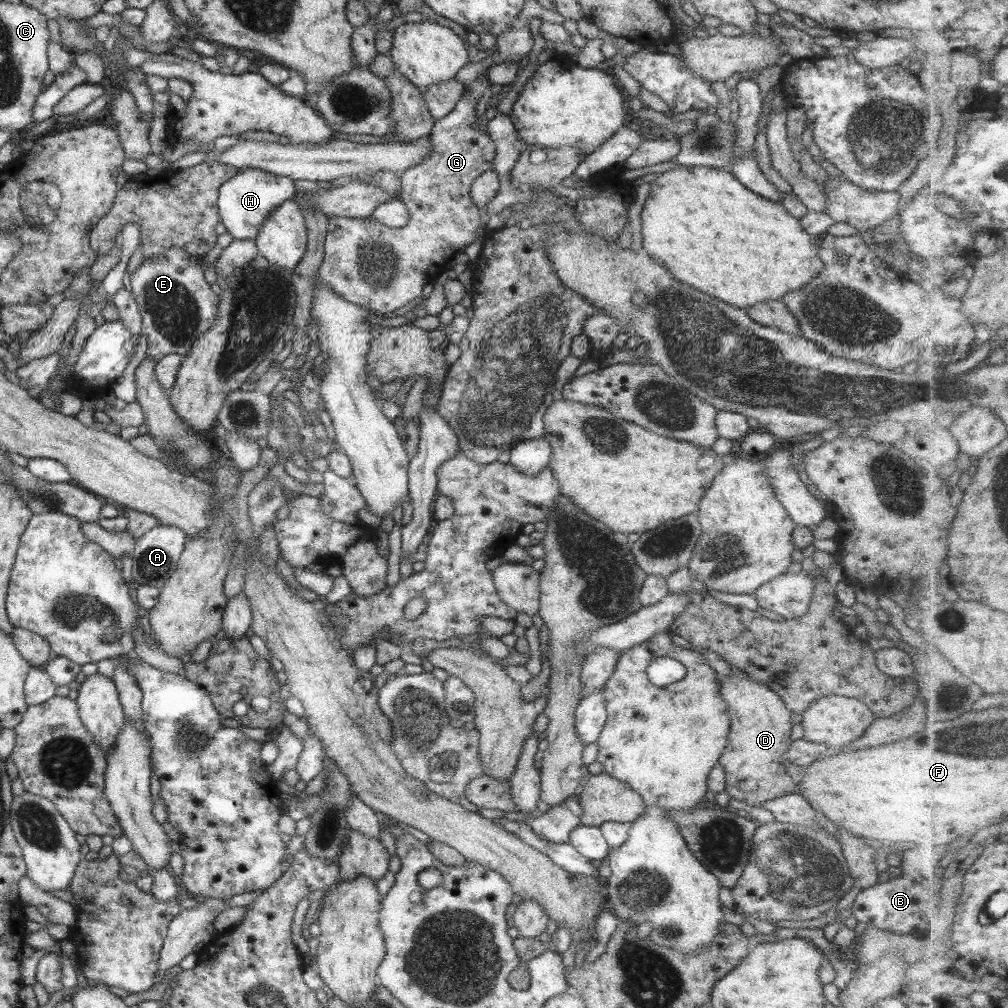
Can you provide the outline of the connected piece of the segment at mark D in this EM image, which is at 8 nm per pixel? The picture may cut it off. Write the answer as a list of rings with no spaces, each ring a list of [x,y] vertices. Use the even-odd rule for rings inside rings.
[[[732,673],[720,678],[719,694],[726,704],[731,721],[728,743],[718,763],[724,769],[726,792],[729,796],[750,806],[760,807],[768,800],[797,792],[798,786],[795,777],[788,775],[785,769],[788,763],[784,754],[793,744],[790,739],[793,724],[791,720],[792,712],[786,708],[782,698],[779,698],[778,694],[769,690],[768,687],[752,682],[750,678],[736,677]]]

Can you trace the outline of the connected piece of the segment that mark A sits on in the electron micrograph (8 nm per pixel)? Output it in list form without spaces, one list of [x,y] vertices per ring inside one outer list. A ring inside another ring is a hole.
[[[156,525],[136,540],[132,578],[142,586],[161,589],[178,568],[187,534],[177,526]]]

